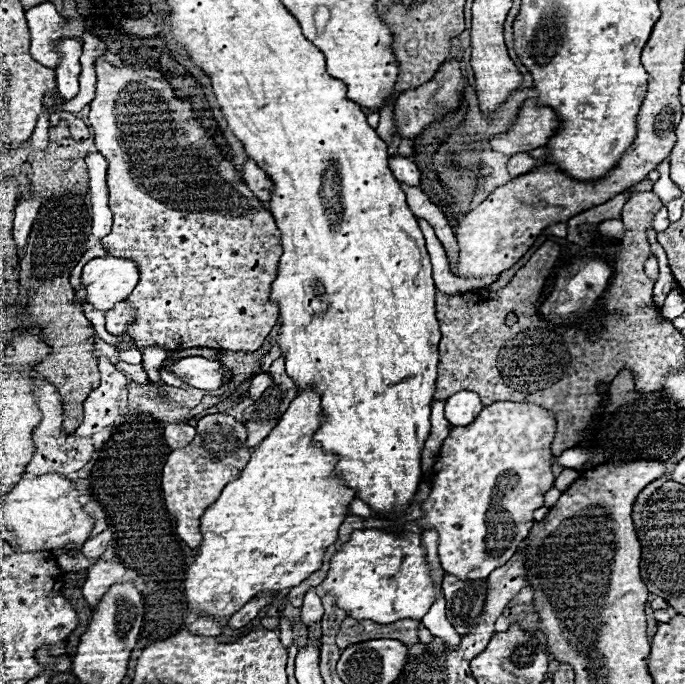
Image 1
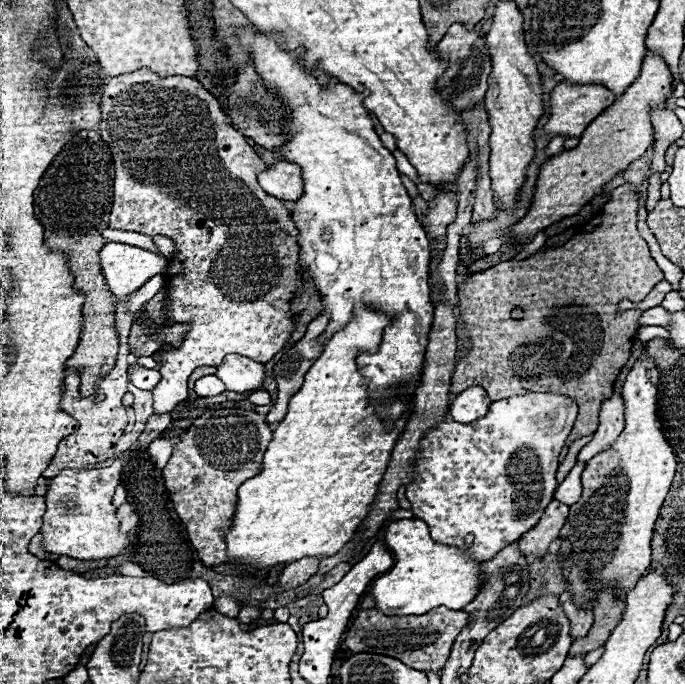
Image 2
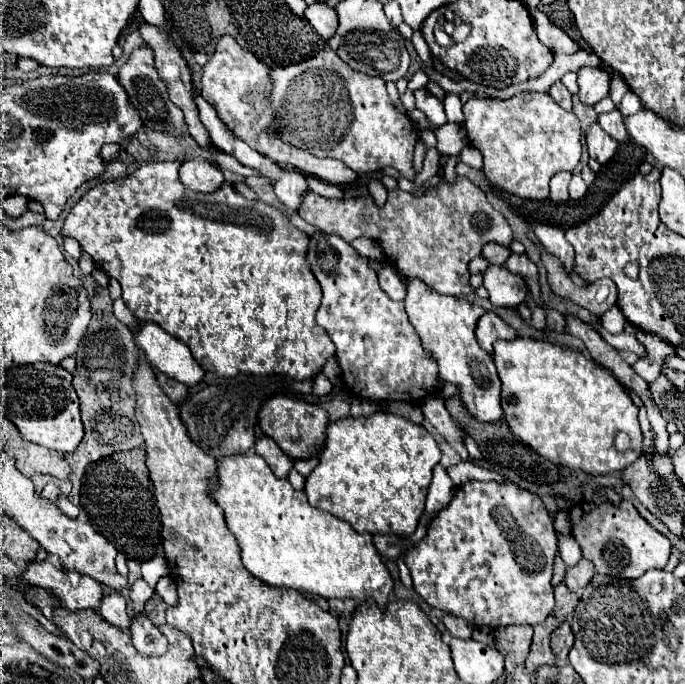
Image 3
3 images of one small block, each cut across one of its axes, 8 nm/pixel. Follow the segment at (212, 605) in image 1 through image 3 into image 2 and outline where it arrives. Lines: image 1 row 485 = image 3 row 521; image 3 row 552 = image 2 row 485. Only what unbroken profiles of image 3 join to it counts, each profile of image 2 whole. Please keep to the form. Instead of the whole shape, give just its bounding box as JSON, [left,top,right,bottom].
[226,304,408,570]

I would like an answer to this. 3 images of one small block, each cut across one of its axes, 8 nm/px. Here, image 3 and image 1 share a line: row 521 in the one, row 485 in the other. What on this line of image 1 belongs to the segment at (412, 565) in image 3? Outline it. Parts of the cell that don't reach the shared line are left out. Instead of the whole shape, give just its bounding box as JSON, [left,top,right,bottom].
[418,402,556,580]

